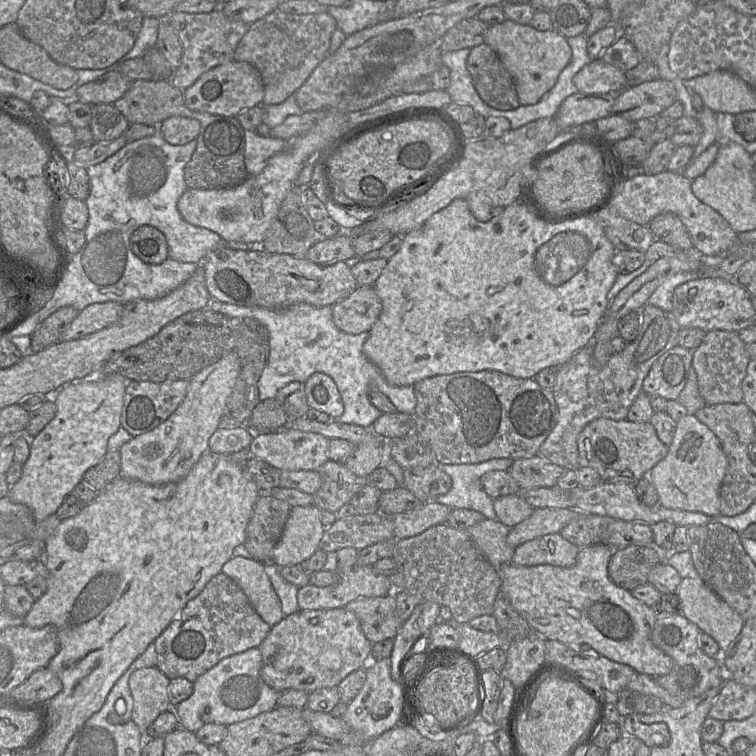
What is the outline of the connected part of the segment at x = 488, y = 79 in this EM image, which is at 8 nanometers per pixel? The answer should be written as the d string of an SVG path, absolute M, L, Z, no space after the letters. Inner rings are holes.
M486 43L470 48L467 69L479 97L498 110L520 106L515 83L497 53Z

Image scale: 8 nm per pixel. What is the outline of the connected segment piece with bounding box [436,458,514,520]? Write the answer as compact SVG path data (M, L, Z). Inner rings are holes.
M493 458L471 464L438 464L451 477L452 487L436 501L451 509L472 509L482 513L485 518L498 520L494 500L483 490L480 480L489 471L508 470L513 462L511 458Z

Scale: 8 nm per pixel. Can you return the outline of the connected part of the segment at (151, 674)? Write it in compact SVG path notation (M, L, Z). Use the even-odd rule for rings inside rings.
M156 666L134 671L129 678L133 697L133 721L141 732L141 748L151 739L147 728L170 703L168 695L170 679Z

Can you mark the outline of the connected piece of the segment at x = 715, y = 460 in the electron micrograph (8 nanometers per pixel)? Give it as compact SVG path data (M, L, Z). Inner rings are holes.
M693 414L677 421L668 453L650 471L659 503L669 509L720 515L719 490L728 468L728 459L718 437Z

